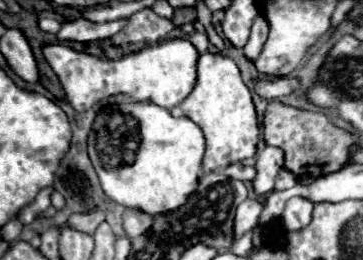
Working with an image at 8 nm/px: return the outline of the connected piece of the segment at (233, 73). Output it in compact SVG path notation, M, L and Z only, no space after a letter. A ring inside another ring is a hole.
M203 53L197 59L197 83L189 97L171 109L173 117L189 117L205 135L207 149L203 157L203 171L225 169L255 155L259 141L259 125L251 93L241 81L241 73L233 59L221 53Z

